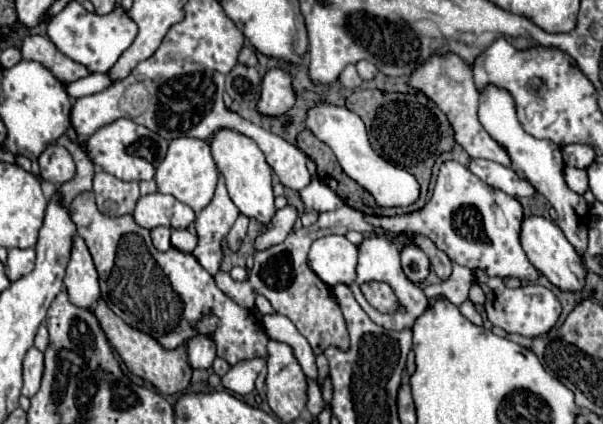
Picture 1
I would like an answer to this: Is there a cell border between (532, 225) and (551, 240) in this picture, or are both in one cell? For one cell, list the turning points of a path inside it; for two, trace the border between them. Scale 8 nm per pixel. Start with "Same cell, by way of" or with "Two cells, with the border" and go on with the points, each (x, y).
Same cell, by way of (542, 232)

